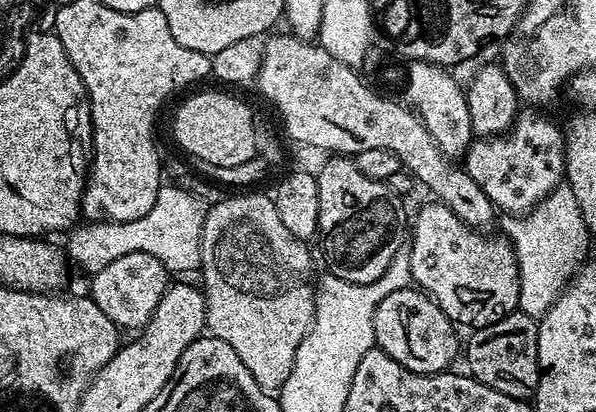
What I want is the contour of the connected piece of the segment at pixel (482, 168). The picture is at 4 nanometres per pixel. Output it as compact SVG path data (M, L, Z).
M520 109L515 123L505 134L493 138L479 138L472 141L471 147L467 149L465 155L465 169L477 184L481 184L481 192L489 196L489 200L500 211L504 210L504 215L518 216L527 214L535 206L539 205L545 196L550 194L564 181L567 169L567 151L565 149L565 134L551 118L546 118L543 114L538 114L538 109Z

